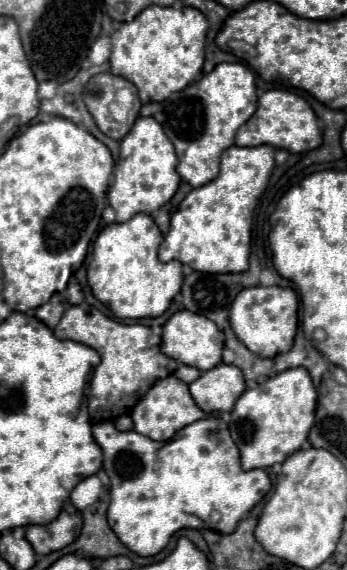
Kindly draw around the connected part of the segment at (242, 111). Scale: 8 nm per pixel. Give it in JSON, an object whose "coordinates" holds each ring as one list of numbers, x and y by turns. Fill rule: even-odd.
{"coordinates":[[226,62,170,98,162,128,178,154,176,170,190,186,204,186,218,176,220,154,234,144,236,130,256,112,256,102,254,74,244,64]]}

